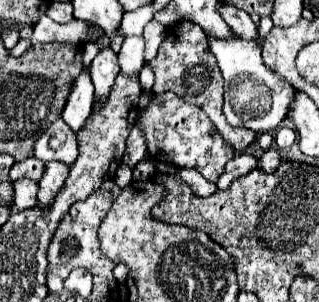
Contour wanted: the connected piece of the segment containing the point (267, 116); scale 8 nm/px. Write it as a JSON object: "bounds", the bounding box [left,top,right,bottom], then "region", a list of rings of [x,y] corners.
{"bounds":[209,17,293,132],"region":[[[270,17],[260,19],[256,40],[217,40],[213,36],[209,38],[211,52],[217,58],[217,64],[225,78],[225,106],[223,114],[231,126],[243,126],[251,128],[253,132],[271,132],[277,128],[281,120],[287,118],[289,104],[293,98],[293,86],[281,80],[273,70],[269,70],[263,64],[261,42],[273,28]]]}

